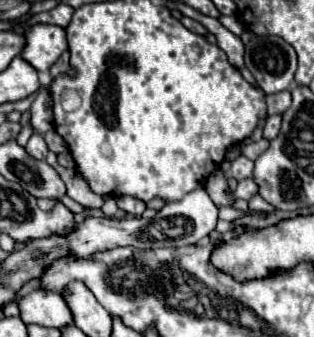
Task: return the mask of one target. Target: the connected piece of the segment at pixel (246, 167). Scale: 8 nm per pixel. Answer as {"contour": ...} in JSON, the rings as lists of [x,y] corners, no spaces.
{"contour":[[[243,155],[237,157],[237,159],[231,163],[231,173],[229,173],[229,175],[235,177],[237,181],[251,177],[251,175],[253,175],[253,161],[247,159],[247,157],[243,157]]]}

